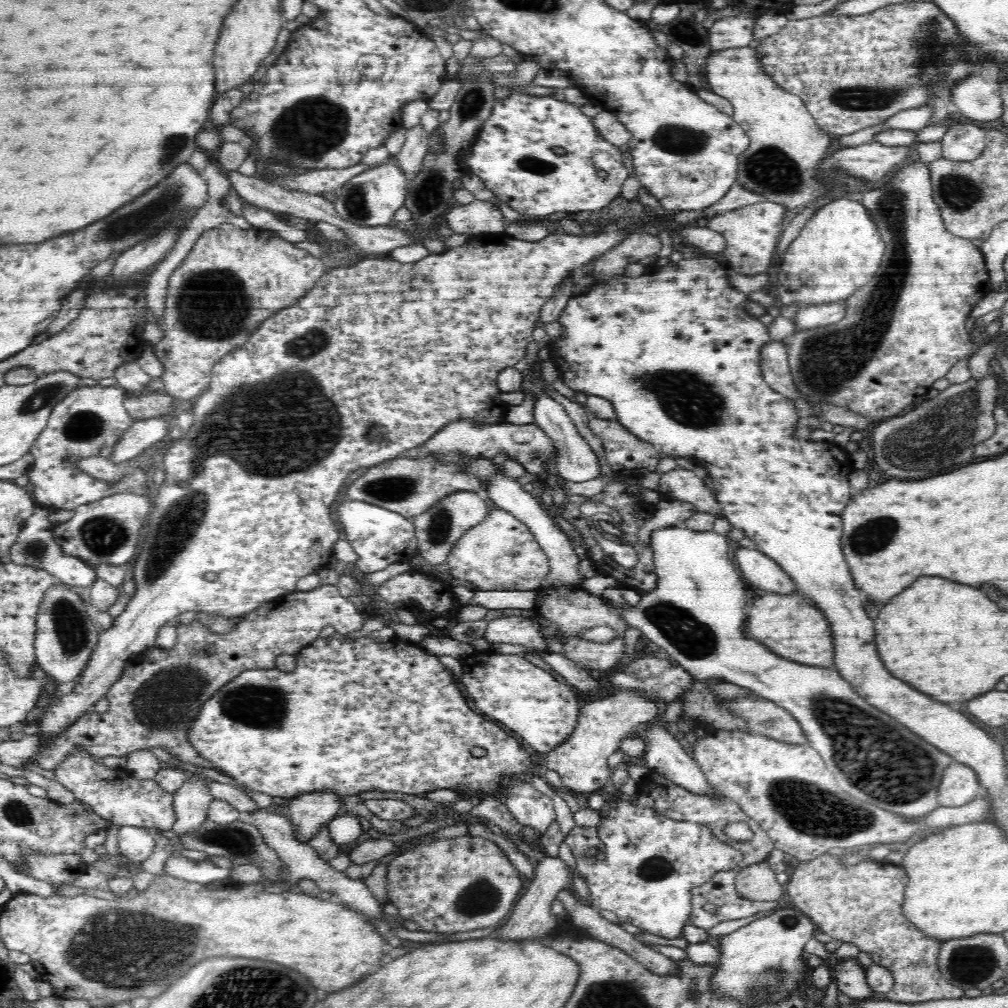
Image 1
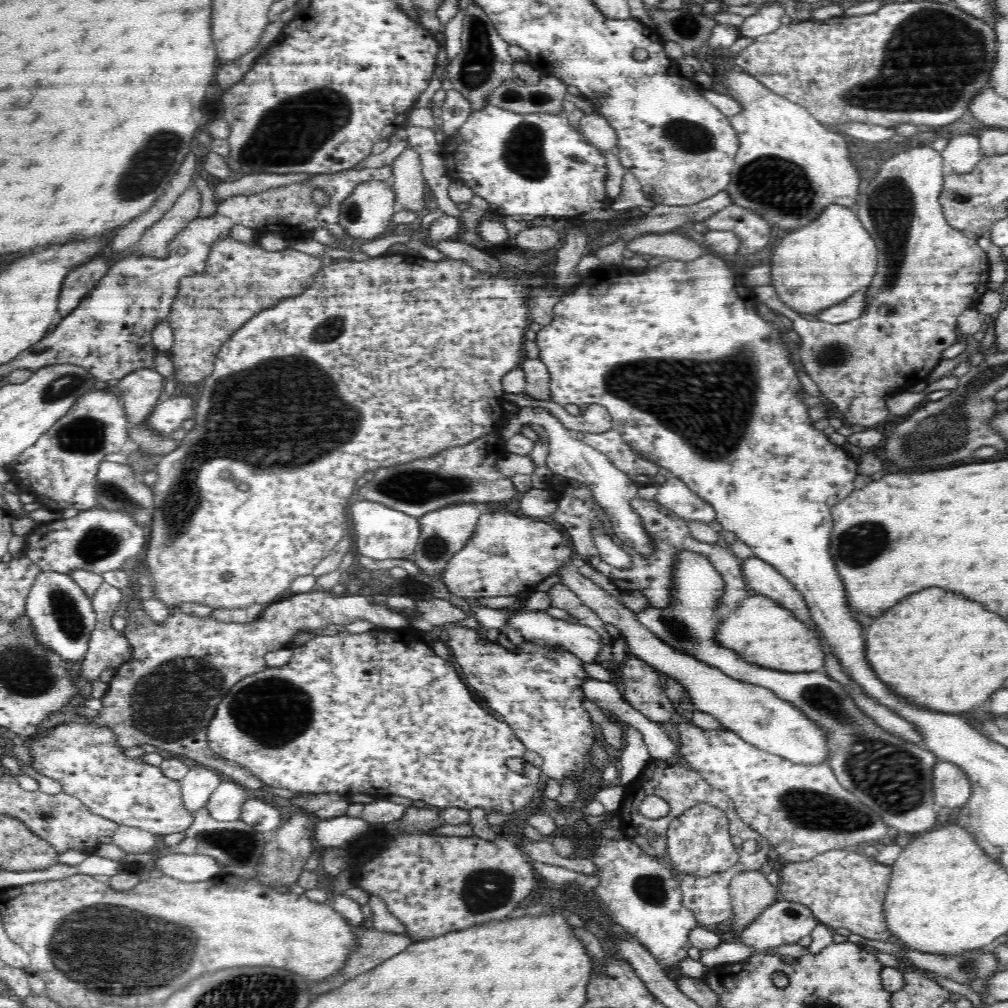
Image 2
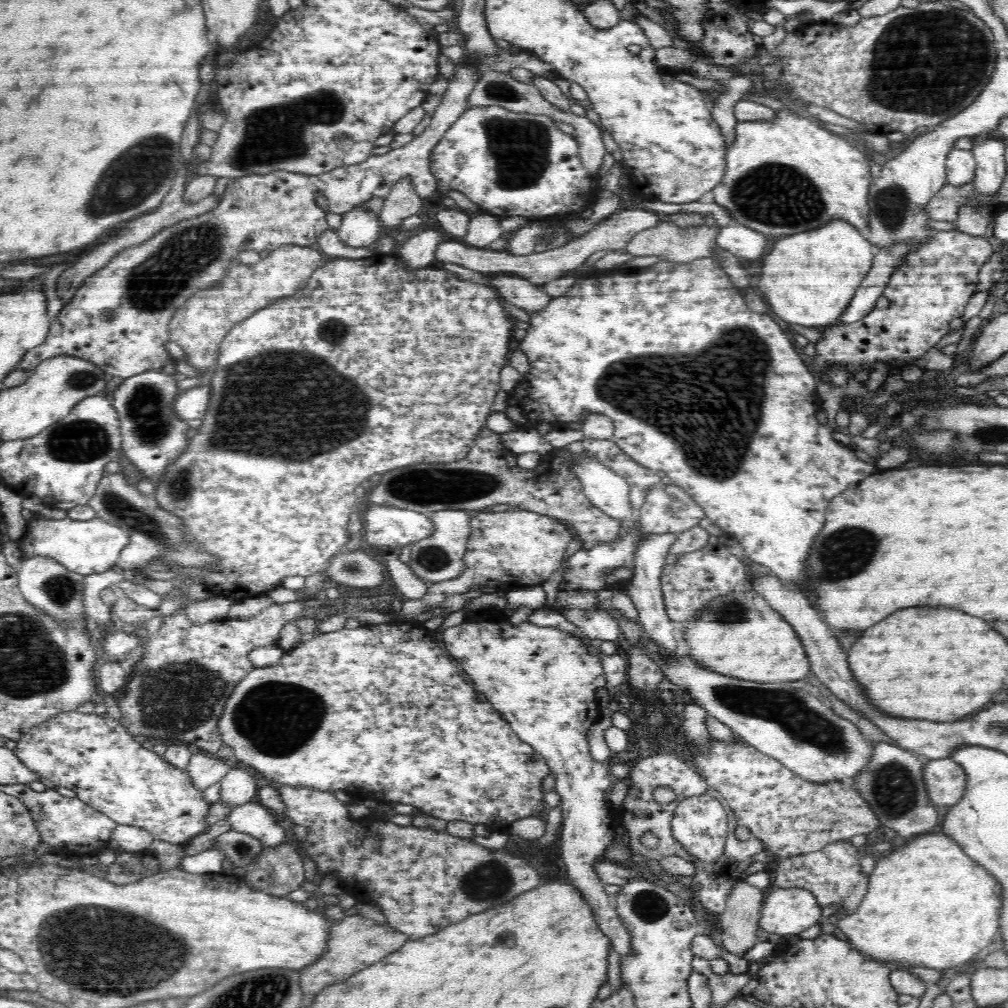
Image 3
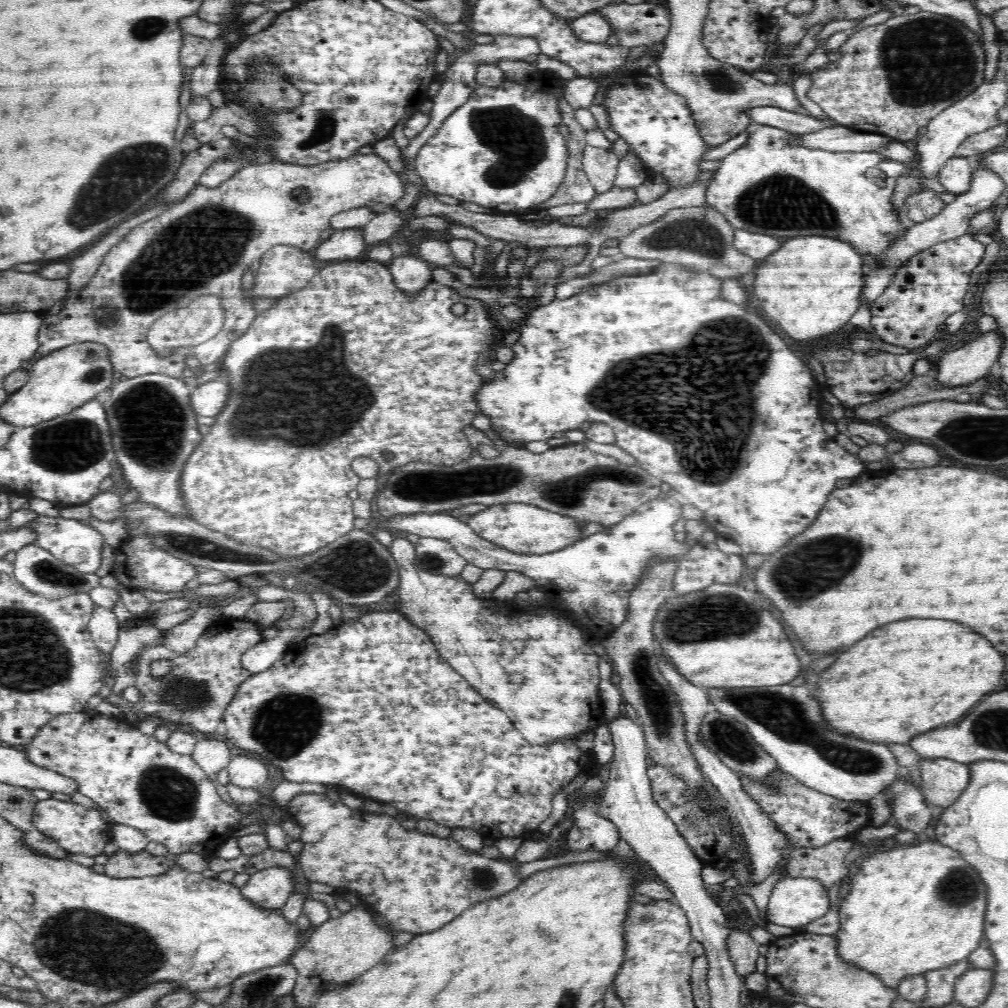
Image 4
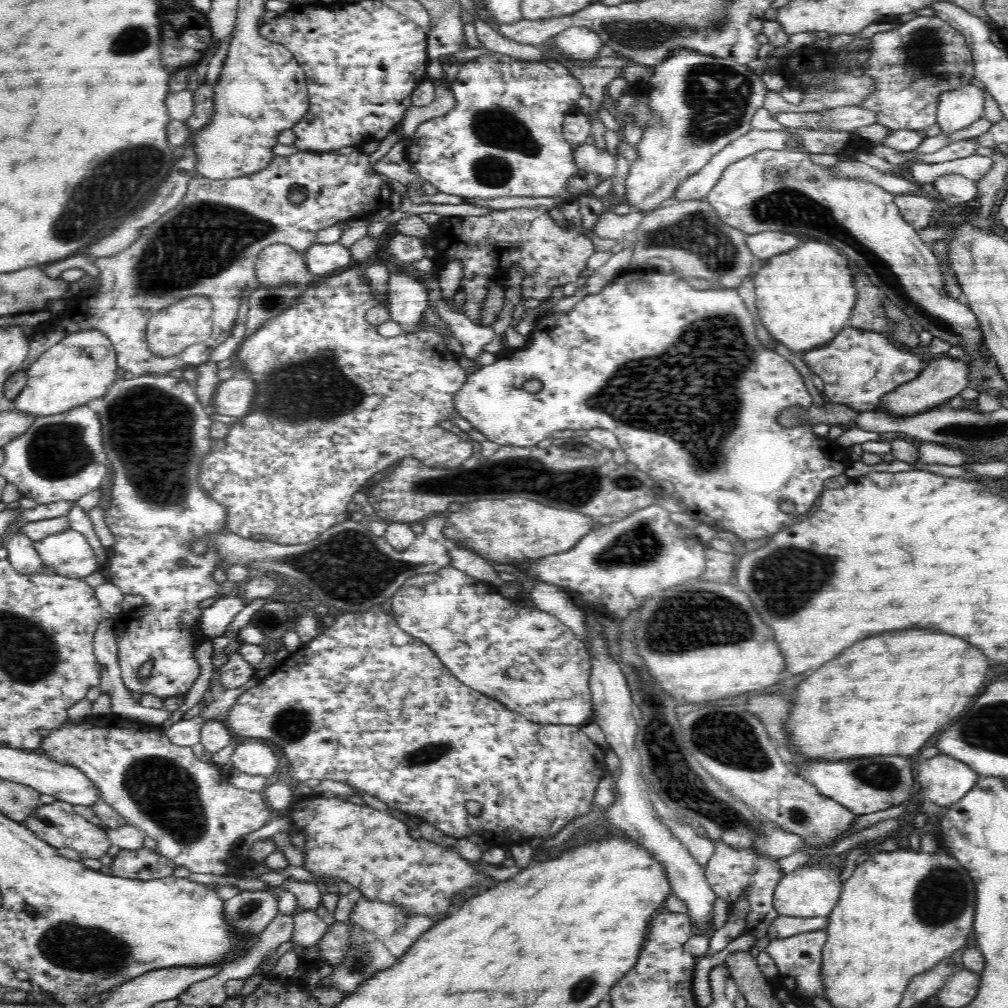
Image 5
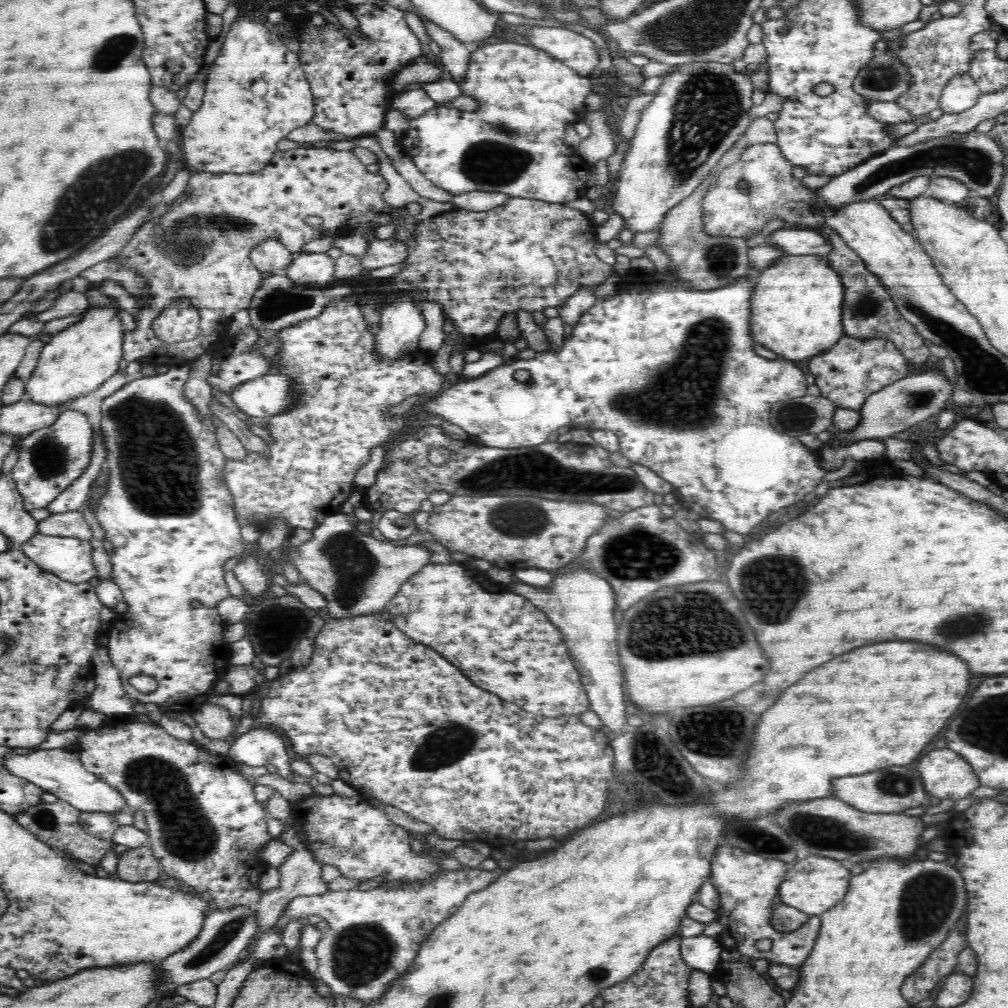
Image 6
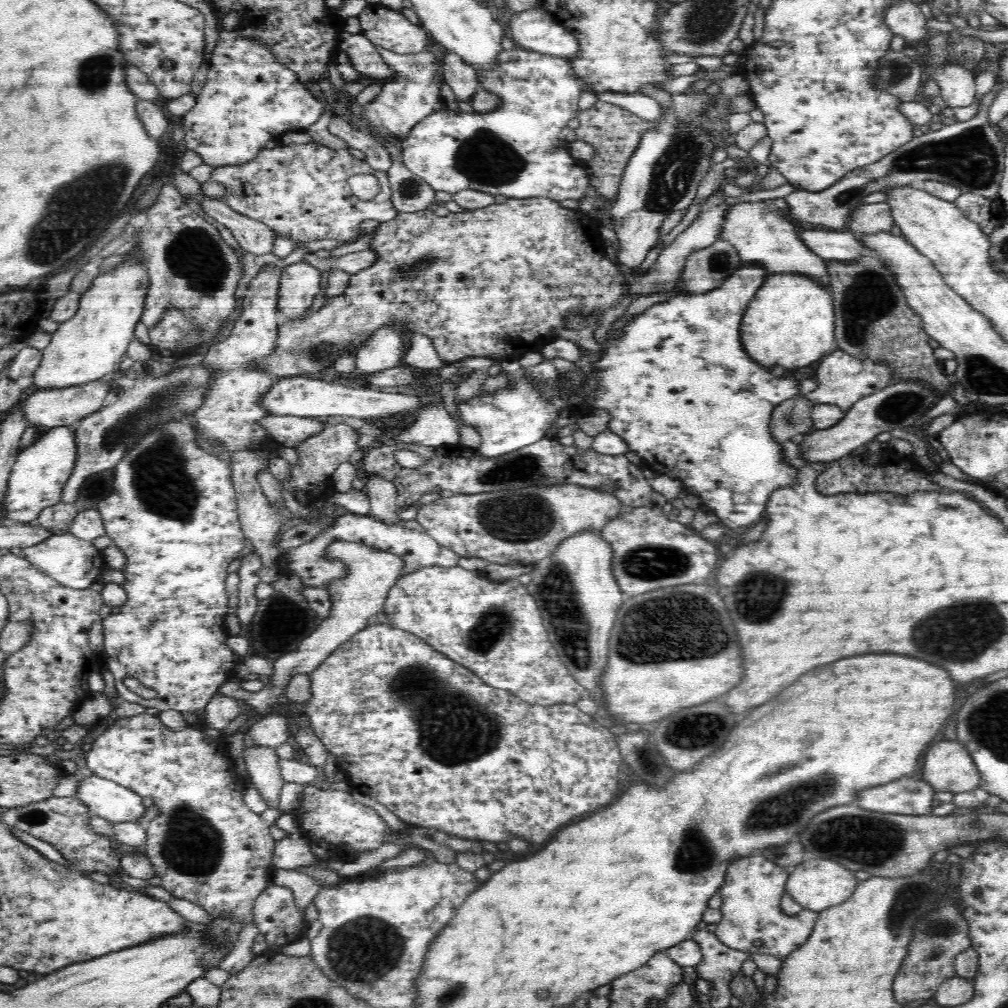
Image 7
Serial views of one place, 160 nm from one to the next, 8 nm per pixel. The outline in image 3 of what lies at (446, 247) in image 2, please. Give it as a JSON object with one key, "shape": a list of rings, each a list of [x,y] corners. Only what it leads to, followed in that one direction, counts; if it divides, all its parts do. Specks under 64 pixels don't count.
{"shape":[[[494,273],[488,275],[487,280],[506,302],[514,304],[516,308],[521,308],[531,315],[544,310],[553,297],[550,289],[534,284],[518,275]]]}

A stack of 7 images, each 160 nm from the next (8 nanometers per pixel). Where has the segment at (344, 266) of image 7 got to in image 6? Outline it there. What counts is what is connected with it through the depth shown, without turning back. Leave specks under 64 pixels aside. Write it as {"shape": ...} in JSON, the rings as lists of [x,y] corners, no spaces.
{"shape":[[[374,239],[368,244],[364,258],[360,258],[366,273],[382,266],[392,266],[403,262],[408,256],[408,243],[396,239]]]}

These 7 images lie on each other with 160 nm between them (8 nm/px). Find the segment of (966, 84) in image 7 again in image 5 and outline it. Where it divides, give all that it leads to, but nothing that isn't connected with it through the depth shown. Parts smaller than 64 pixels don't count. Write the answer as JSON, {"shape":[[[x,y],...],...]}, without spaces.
{"shape":[[[968,84],[958,90],[942,92],[937,108],[937,122],[942,134],[964,130],[984,118],[984,92]]]}

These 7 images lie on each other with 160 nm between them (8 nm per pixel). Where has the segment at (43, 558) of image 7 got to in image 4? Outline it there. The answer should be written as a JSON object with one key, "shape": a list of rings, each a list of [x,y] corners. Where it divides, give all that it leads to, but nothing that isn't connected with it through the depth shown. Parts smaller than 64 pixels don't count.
{"shape":[[[40,515],[33,521],[26,522],[26,528],[31,528],[36,533],[36,538],[29,544],[51,552],[58,560],[69,564],[80,572],[94,574],[100,568],[104,536],[91,525],[76,519],[64,517],[54,518]]]}

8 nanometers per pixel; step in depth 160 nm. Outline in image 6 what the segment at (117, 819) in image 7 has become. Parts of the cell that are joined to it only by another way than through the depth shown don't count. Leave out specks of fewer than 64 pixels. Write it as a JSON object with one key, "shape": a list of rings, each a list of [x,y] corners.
{"shape":[[[71,748],[40,749],[29,754],[6,755],[1,766],[10,774],[23,778],[55,794],[58,799],[84,812],[108,812],[110,814],[126,810],[124,797],[106,781],[88,772],[81,763],[78,753]]]}

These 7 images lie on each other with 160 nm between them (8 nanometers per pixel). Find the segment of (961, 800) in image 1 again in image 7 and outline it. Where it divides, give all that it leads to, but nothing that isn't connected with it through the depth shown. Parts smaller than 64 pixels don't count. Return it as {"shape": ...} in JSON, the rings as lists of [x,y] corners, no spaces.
{"shape":[[[957,739],[952,742],[942,740],[936,746],[928,750],[922,766],[922,778],[932,785],[936,791],[946,792],[968,792],[980,787],[981,774],[974,764],[970,753],[965,749],[964,744],[960,744]]]}

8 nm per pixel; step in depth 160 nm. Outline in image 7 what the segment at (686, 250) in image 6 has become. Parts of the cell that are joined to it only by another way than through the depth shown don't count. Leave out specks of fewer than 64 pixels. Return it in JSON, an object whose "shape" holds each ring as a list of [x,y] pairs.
{"shape":[[[728,241],[716,242],[686,257],[682,284],[689,294],[702,294],[718,288],[742,266],[738,251]]]}

